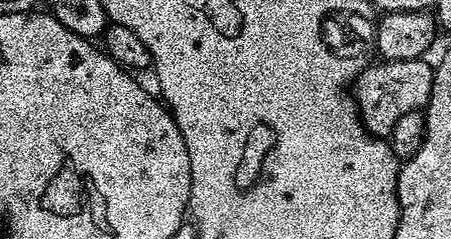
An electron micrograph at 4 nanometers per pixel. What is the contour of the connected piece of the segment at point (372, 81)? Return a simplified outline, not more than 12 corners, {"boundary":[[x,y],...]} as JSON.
{"boundary":[[428,59],[362,67],[353,97],[365,128],[388,139],[422,111],[433,85]]}

